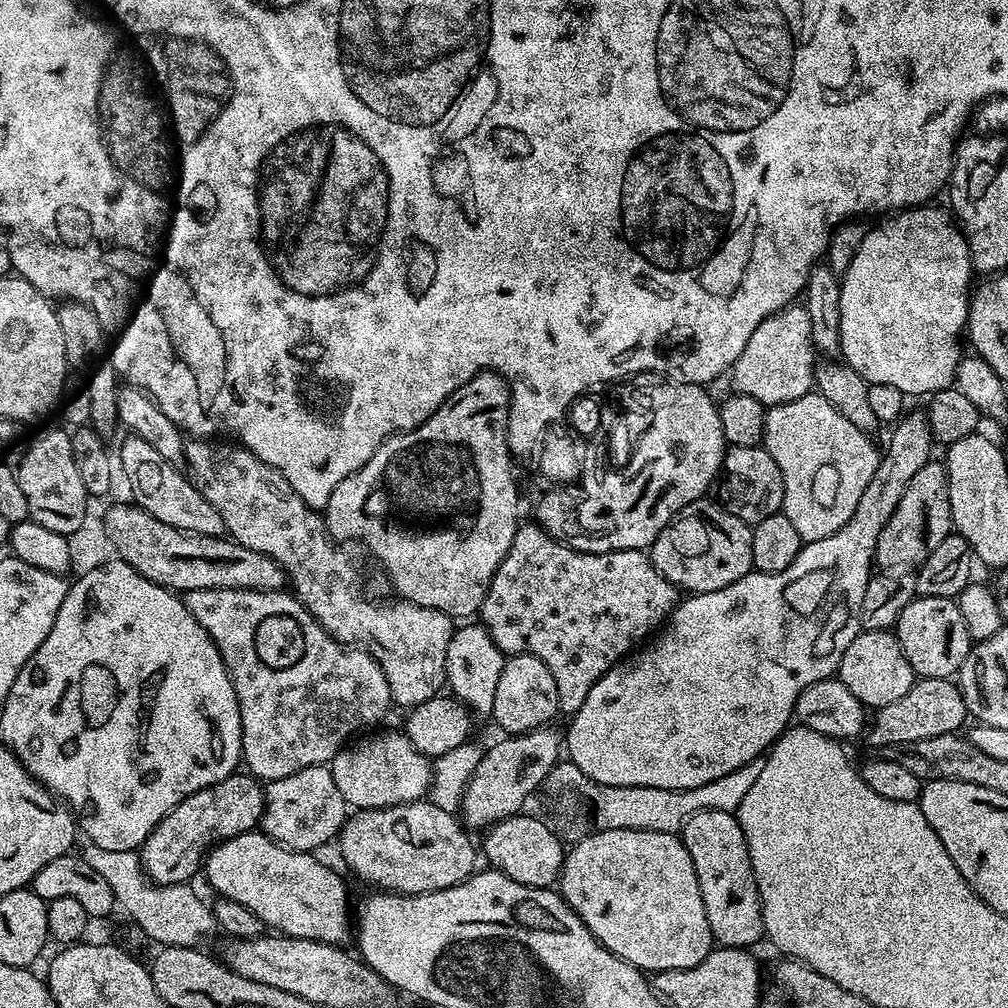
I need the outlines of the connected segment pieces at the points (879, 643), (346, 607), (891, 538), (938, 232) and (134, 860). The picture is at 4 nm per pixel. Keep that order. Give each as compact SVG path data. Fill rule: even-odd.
M861 631L860 635L854 638L854 642L846 646L846 654L842 654L838 679L846 686L846 690L850 690L850 694L854 694L854 698L861 700L869 709L875 710L890 702L898 702L898 698L902 698L902 694L912 688L918 677L891 631Z
M208 438L189 439L184 445L184 458L192 483L204 495L206 502L210 502L222 514L225 529L231 539L250 550L258 550L277 560L290 577L290 584L296 587L296 599L337 640L348 646L360 646L365 643L363 640L369 640L373 644L371 647L378 653L380 665L390 682L393 701L397 705L401 704L404 710L411 710L416 705L441 695L446 684L446 646L450 646L450 638L454 631L453 617L437 608L418 606L399 598L393 599L392 605L375 604L374 601L367 600L359 592L359 570L352 565L351 558L340 549L343 547L329 536L323 515L306 502L302 502L302 498L298 498L294 486L286 482L286 478L277 468L262 462L243 446L237 446L235 443L216 443L220 442L213 442Z
M929 462L910 478L910 486L906 486L906 494L902 494L902 502L890 514L882 534L878 538L878 546L874 557L875 563L884 570L912 570L923 564L930 554L953 531L950 510L950 498L947 492L947 470L943 463Z
M917 206L915 208L909 208L907 210L900 210L895 213L885 224L880 224L877 228L869 227L864 233L862 238L862 246L858 246L858 250L854 254L854 262L850 262L850 266L842 274L840 281L840 350L839 355L842 357L843 363L847 364L853 370L855 370L861 378L866 380L868 384L881 384L882 386L898 386L898 390L904 392L905 397L912 398L912 396L924 396L927 397L933 392L940 392L944 388L953 387L956 379L956 367L960 361L962 355L962 349L960 349L960 340L962 344L962 337L965 335L968 327L968 301L970 299L970 289L973 287L974 269L972 267L972 259L970 258L970 250L968 249L968 243L964 237L964 233L960 230L960 225L956 223L951 211L947 207L944 208L932 208L933 206Z
M94 843L86 846L82 858L109 883L117 907L130 916L131 923L144 930L149 941L167 947L201 947L206 936L217 931L215 911L198 896L193 885L150 884L137 851L103 850Z

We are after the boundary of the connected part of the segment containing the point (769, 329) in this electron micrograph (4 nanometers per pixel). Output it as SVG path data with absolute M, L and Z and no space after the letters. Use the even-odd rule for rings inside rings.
M789 306L781 312L775 312L760 323L758 330L750 334L750 342L738 354L738 358L732 364L730 377L737 393L741 396L749 396L759 404L771 406L773 404L785 404L794 402L798 398L809 395L813 391L813 367L814 349L812 347L812 335L810 334L810 314L802 306Z

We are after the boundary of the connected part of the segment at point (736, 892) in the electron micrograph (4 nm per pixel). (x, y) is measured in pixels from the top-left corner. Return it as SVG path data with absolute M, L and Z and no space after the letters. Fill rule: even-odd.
M702 810L686 821L682 839L698 874L713 941L725 948L751 949L752 943L764 936L764 923L760 895L752 877L750 854L739 820L731 812Z

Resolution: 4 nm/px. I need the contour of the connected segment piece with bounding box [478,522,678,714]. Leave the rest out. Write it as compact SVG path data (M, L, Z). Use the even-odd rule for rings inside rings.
M531 522L525 528L524 525L517 527L514 534L514 542L510 546L506 558L502 558L502 562L490 582L488 593L478 613L478 620L490 634L490 638L494 638L494 642L501 652L505 654L519 654L526 649L531 656L542 658L542 662L546 662L550 674L554 674L554 686L558 690L559 711L561 713L575 714L582 706L582 702L586 702L586 694L590 694L594 682L601 680L615 664L625 659L633 649L643 645L672 615L672 610L677 603L678 589L666 578L662 578L662 574L656 572L656 568L652 565L647 551L622 549L617 552L578 552L568 547L566 543L553 539L544 528Z

